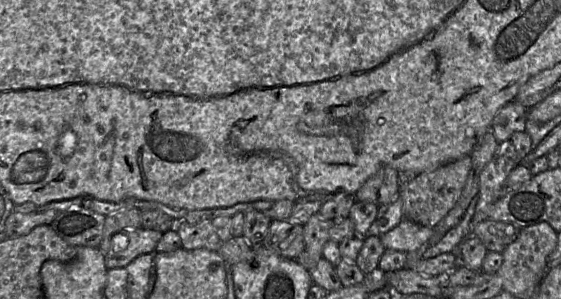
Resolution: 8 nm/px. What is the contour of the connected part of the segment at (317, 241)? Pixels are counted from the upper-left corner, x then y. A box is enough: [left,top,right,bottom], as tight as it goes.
[296,213,333,270]

